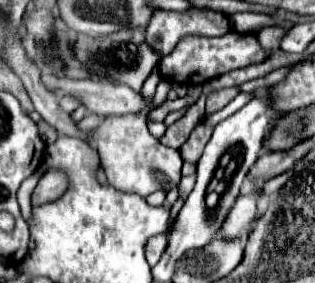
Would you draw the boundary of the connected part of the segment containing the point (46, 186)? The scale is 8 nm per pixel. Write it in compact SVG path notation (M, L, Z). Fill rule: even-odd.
M48 170L40 178L40 182L38 182L38 186L36 186L34 194L32 194L32 204L52 202L52 200L60 198L66 190L68 190L68 176L66 176L66 172L62 172L62 170Z

